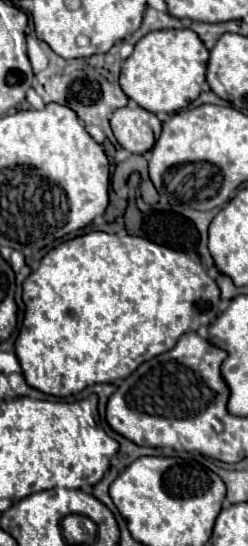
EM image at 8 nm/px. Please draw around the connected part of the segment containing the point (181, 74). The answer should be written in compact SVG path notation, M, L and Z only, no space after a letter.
M162 29L144 35L134 53L124 61L120 85L124 93L142 109L158 113L176 113L201 94L206 84L208 49L190 29Z

